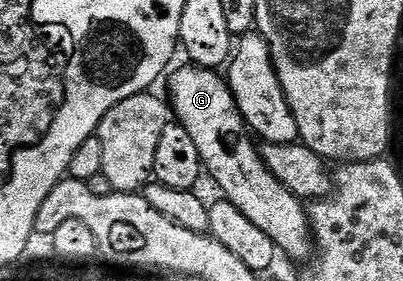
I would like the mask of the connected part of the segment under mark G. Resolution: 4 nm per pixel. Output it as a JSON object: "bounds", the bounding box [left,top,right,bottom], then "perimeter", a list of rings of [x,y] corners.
{"bounds":[169,65,313,259],"perimeter":[[[186,65],[171,78],[169,106],[179,125],[193,136],[193,144],[197,144],[197,152],[201,152],[209,178],[211,174],[226,201],[241,208],[247,219],[253,220],[253,224],[273,240],[276,251],[283,253],[284,250],[291,258],[310,259],[313,235],[308,211],[301,199],[293,196],[264,164],[260,147],[248,131],[226,77],[204,66]]]}

